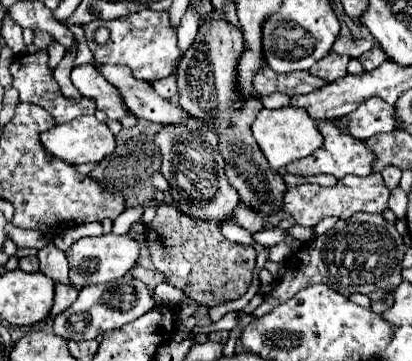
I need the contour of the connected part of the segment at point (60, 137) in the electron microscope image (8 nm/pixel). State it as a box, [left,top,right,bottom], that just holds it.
[41,116,115,164]

